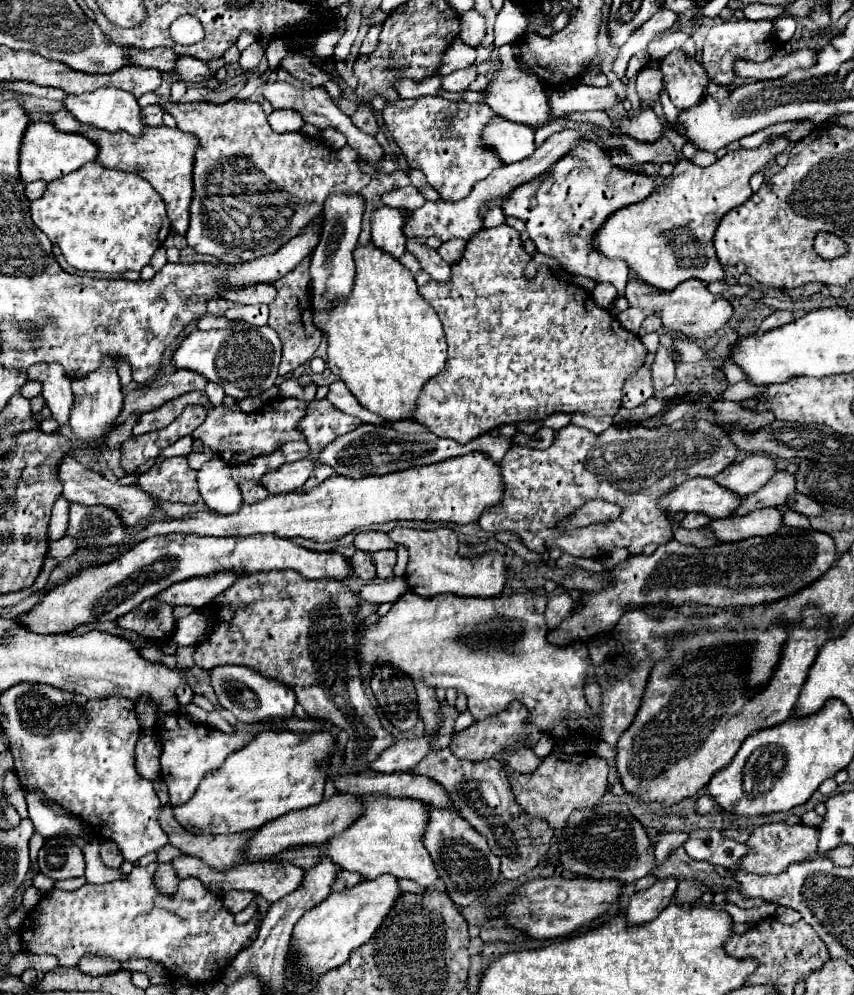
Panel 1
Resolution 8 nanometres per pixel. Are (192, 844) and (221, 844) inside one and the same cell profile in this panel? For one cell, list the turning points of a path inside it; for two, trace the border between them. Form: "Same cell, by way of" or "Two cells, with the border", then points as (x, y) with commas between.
Same cell, by way of (203, 845)

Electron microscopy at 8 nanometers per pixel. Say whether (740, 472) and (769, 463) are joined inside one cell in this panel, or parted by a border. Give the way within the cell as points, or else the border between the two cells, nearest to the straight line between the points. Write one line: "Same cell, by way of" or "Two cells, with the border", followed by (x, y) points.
Same cell, by way of (755, 463)

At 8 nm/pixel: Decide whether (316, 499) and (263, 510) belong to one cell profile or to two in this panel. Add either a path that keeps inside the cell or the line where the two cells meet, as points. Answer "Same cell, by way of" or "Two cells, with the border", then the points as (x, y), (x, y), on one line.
Same cell, by way of (288, 500)

